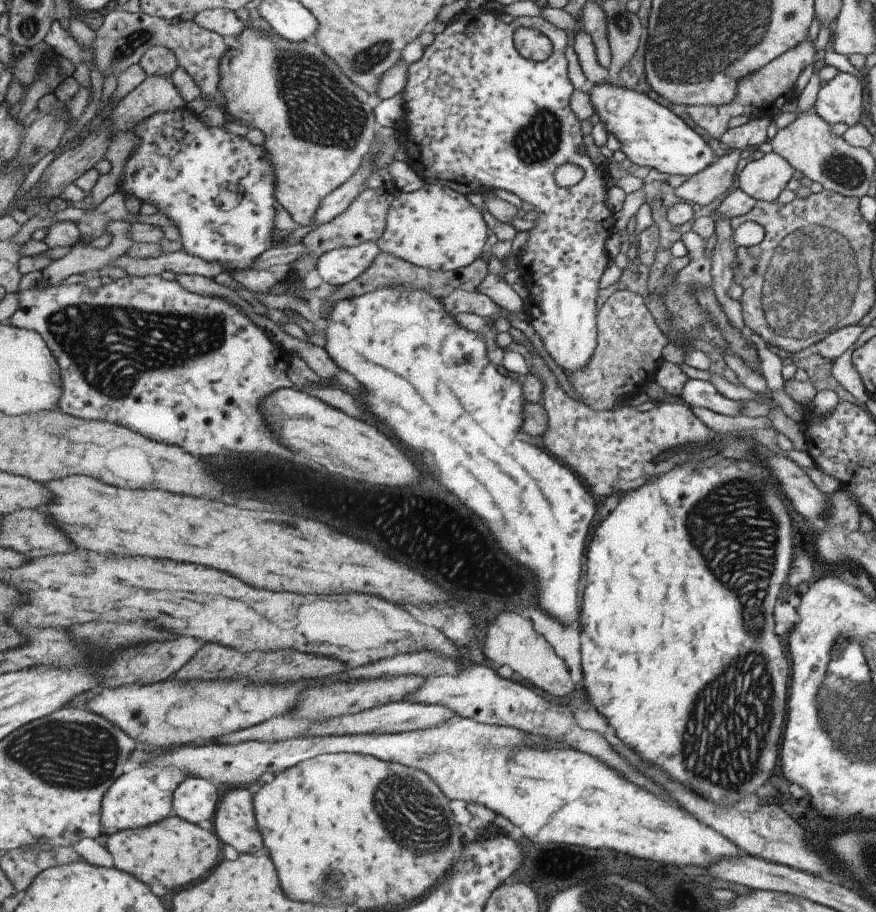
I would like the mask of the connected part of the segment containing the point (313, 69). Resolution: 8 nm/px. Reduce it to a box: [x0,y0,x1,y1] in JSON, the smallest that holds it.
[219,9,379,226]

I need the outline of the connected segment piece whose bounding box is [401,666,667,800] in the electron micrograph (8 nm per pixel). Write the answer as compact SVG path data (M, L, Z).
M469 666L469 668L459 669L457 676L443 674L431 678L417 692L411 692L401 702L439 704L439 706L451 708L461 717L470 717L489 725L514 727L531 734L531 736L542 735L551 741L558 741L567 747L572 747L576 751L603 761L605 765L611 766L620 773L625 780L631 781L640 789L652 793L653 796L661 800L667 800L667 794L647 776L647 770L645 773L640 773L631 764L631 760L620 755L610 745L608 737L604 737L596 731L584 730L583 727L579 727L573 719L572 708L570 710L565 707L555 708L549 700L545 700L537 692L533 692L533 689L525 688L523 684L517 684L513 679L501 678L495 670L491 670L487 666Z

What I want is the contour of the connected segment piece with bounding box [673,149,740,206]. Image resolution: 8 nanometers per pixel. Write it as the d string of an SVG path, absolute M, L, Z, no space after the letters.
M733 149L729 154L715 158L703 171L697 172L673 189L673 194L691 205L709 204L731 187L739 156L740 152Z

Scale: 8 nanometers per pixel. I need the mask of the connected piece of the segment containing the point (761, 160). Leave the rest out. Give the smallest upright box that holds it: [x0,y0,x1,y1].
[738,152,794,203]

